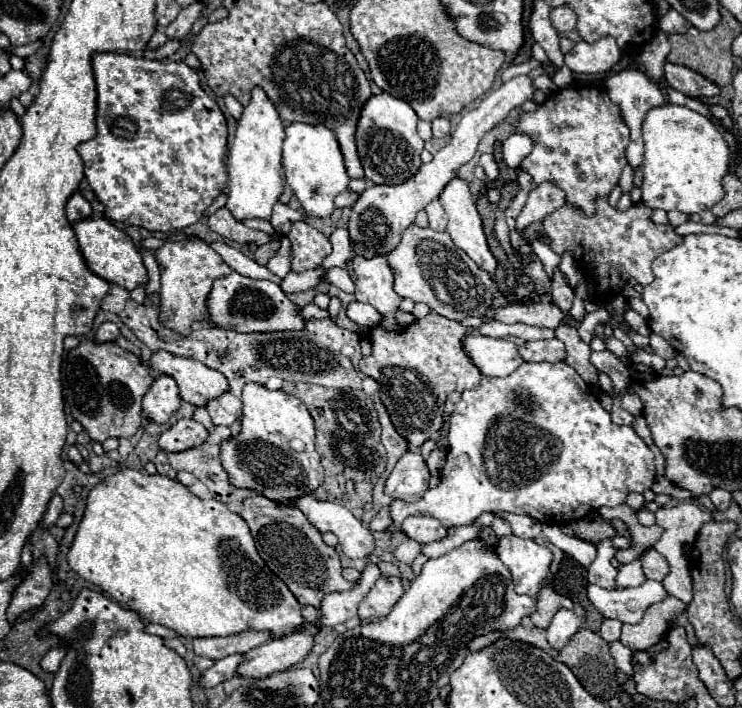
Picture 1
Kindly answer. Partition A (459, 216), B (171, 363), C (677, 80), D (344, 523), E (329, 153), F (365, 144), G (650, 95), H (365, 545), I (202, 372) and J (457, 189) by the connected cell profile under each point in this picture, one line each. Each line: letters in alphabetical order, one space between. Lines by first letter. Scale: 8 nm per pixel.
A J
B I
C
D H
E
F
G

